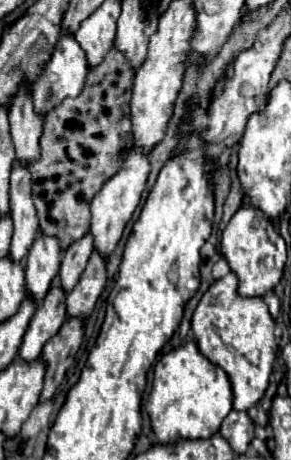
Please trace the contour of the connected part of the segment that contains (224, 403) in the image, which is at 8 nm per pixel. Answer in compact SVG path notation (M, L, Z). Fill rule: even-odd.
M194 341L162 355L154 369L154 385L146 411L158 441L178 441L178 437L212 437L224 417L232 411L232 387L228 375L212 365Z

